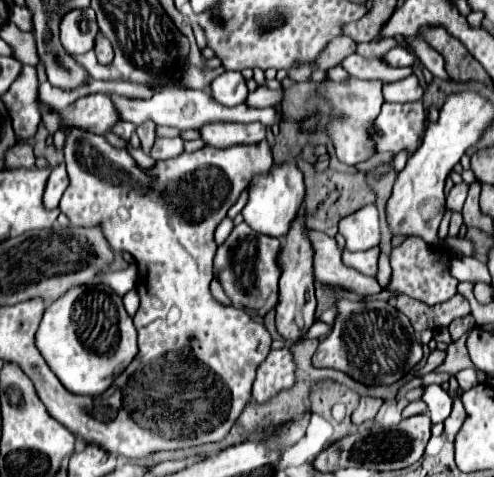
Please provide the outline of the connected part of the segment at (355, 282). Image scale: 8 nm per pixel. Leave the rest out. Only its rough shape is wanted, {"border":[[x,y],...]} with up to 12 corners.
{"border":[[310,233],[318,281],[376,295],[374,277],[350,269],[334,237]]}

